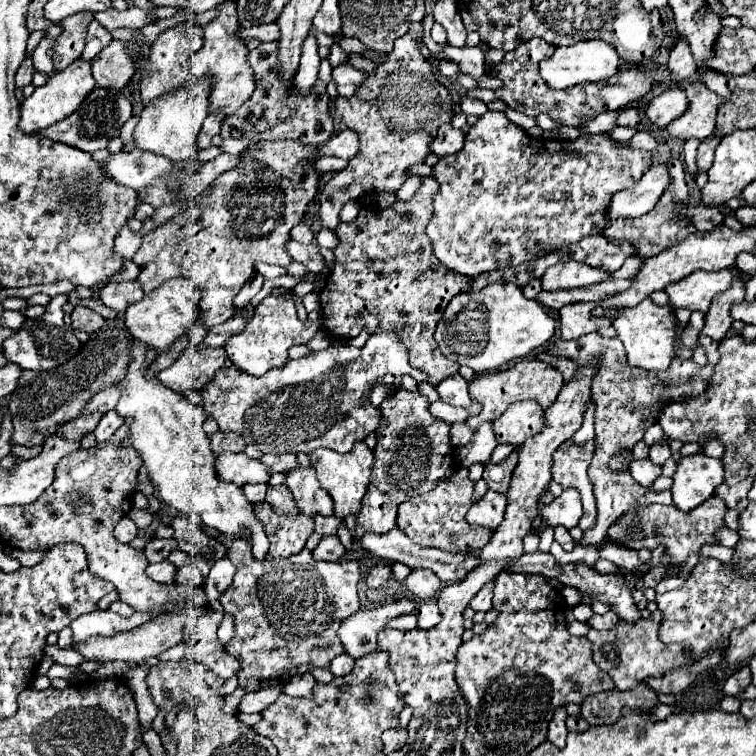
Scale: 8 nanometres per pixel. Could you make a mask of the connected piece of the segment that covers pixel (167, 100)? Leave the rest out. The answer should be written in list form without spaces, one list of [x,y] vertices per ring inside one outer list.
[[[203,81],[191,89],[179,89],[169,95],[163,95],[155,99],[151,105],[147,105],[141,113],[141,119],[135,127],[135,141],[143,151],[159,153],[163,157],[169,157],[177,163],[191,161],[197,157],[197,147],[195,147],[195,137],[201,131],[201,125],[207,117],[207,95],[209,95],[209,81]]]

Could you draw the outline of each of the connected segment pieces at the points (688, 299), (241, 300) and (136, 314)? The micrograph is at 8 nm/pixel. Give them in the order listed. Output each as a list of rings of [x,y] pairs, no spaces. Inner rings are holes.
[[[731,267],[731,269],[725,269],[725,271],[717,271],[717,273],[693,271],[685,279],[665,287],[665,293],[669,295],[673,309],[687,307],[691,311],[697,309],[701,313],[707,313],[713,297],[717,293],[721,293],[721,291],[727,291],[731,287],[733,279],[745,281],[749,277],[743,271],[739,271],[737,267]]]
[[[255,273],[255,277],[253,279],[249,279],[249,283],[245,283],[245,287],[239,291],[239,295],[233,299],[233,305],[235,305],[235,309],[241,309],[241,307],[245,307],[259,291],[261,291],[261,287],[263,287],[263,283],[265,283],[265,277],[263,275],[259,275],[259,273]]]
[[[175,277],[159,285],[155,291],[147,293],[141,301],[131,303],[125,311],[125,325],[131,331],[131,335],[159,351],[167,351],[169,345],[191,327],[199,313],[199,299],[201,289],[185,277]]]

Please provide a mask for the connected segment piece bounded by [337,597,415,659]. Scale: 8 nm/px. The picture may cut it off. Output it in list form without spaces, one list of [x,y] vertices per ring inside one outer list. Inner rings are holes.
[[[405,597],[375,609],[359,609],[349,619],[341,621],[341,627],[337,631],[345,647],[345,653],[357,659],[371,651],[377,651],[379,631],[385,629],[393,617],[399,617],[403,613],[413,613],[413,611],[415,611],[415,603]]]

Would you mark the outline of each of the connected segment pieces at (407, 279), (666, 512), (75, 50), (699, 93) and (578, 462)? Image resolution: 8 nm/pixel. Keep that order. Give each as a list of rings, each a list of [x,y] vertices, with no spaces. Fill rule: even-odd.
[[[433,177],[423,179],[423,187],[415,193],[409,203],[395,201],[389,209],[361,209],[353,223],[341,223],[335,233],[339,237],[339,245],[335,249],[343,249],[343,253],[335,255],[333,271],[327,275],[325,287],[321,289],[319,301],[323,309],[323,331],[329,337],[351,339],[357,337],[363,329],[369,333],[397,329],[403,343],[409,347],[409,363],[415,369],[423,369],[429,375],[429,383],[435,387],[445,377],[457,373],[459,367],[441,355],[437,341],[433,339],[435,325],[439,323],[445,307],[447,307],[447,267],[437,263],[433,255],[429,237],[425,235],[425,227],[429,219],[433,219],[433,195],[437,195],[437,183]]]
[[[709,497],[701,507],[695,507],[689,513],[677,511],[675,505],[645,505],[641,511],[629,511],[629,515],[623,515],[623,519],[617,519],[605,539],[613,539],[615,543],[621,543],[623,547],[629,547],[633,551],[639,549],[657,549],[663,545],[665,555],[669,555],[673,565],[681,565],[689,555],[695,555],[703,543],[713,539],[713,533],[723,525],[723,513],[727,505],[719,497]]]
[[[77,13],[77,15],[71,15],[69,19],[65,19],[65,23],[61,23],[63,33],[59,35],[57,43],[53,45],[55,69],[69,67],[69,63],[73,63],[73,59],[77,59],[81,55],[89,21],[93,21],[93,13]]]
[[[701,81],[687,85],[685,93],[689,97],[689,109],[685,111],[685,115],[669,123],[669,137],[707,139],[715,129],[715,113],[721,105],[721,99]]]
[[[565,441],[553,453],[553,467],[551,467],[553,481],[557,481],[563,490],[575,488],[579,491],[583,511],[585,511],[585,515],[579,521],[579,527],[583,531],[591,529],[593,521],[597,519],[593,489],[587,473],[591,457],[593,457],[593,441],[581,445]]]

